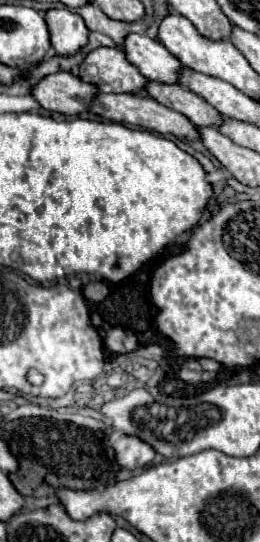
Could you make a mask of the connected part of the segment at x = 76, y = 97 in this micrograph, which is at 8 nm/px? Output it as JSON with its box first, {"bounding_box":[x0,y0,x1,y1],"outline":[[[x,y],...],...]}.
{"bounding_box":[30,72,96,114],"outline":[[[56,72],[38,80],[30,88],[30,96],[50,112],[80,114],[96,96],[96,86],[82,82],[72,72]]]}

